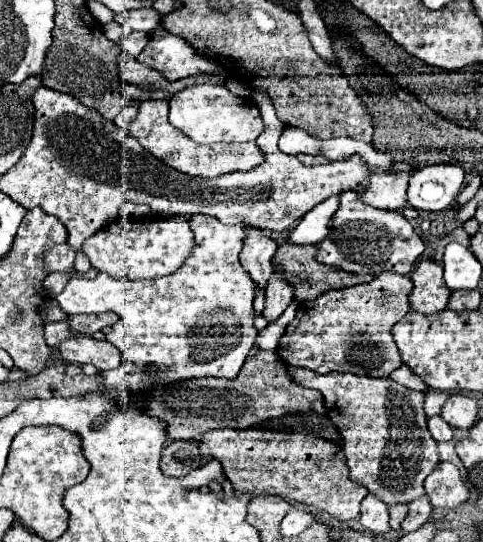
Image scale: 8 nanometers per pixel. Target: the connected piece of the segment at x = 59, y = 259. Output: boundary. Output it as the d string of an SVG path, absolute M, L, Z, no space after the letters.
M69 244L55 246L53 250L45 252L45 270L47 272L69 272L73 270L75 252Z

